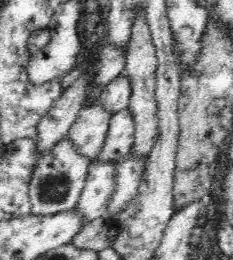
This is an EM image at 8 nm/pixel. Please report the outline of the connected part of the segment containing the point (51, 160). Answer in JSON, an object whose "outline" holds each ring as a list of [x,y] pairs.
{"outline":[[[67,137],[44,151],[35,165],[29,185],[29,200],[32,210],[30,214],[52,216],[75,209],[78,198],[82,193],[90,164],[91,159],[82,157]]]}

